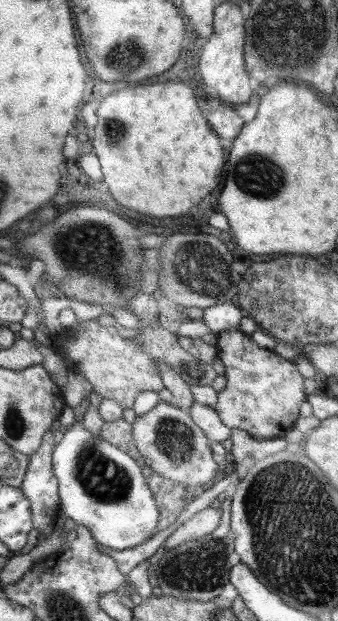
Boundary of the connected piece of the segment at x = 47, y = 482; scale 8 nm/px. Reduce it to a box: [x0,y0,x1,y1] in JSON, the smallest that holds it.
[20,426,67,541]

